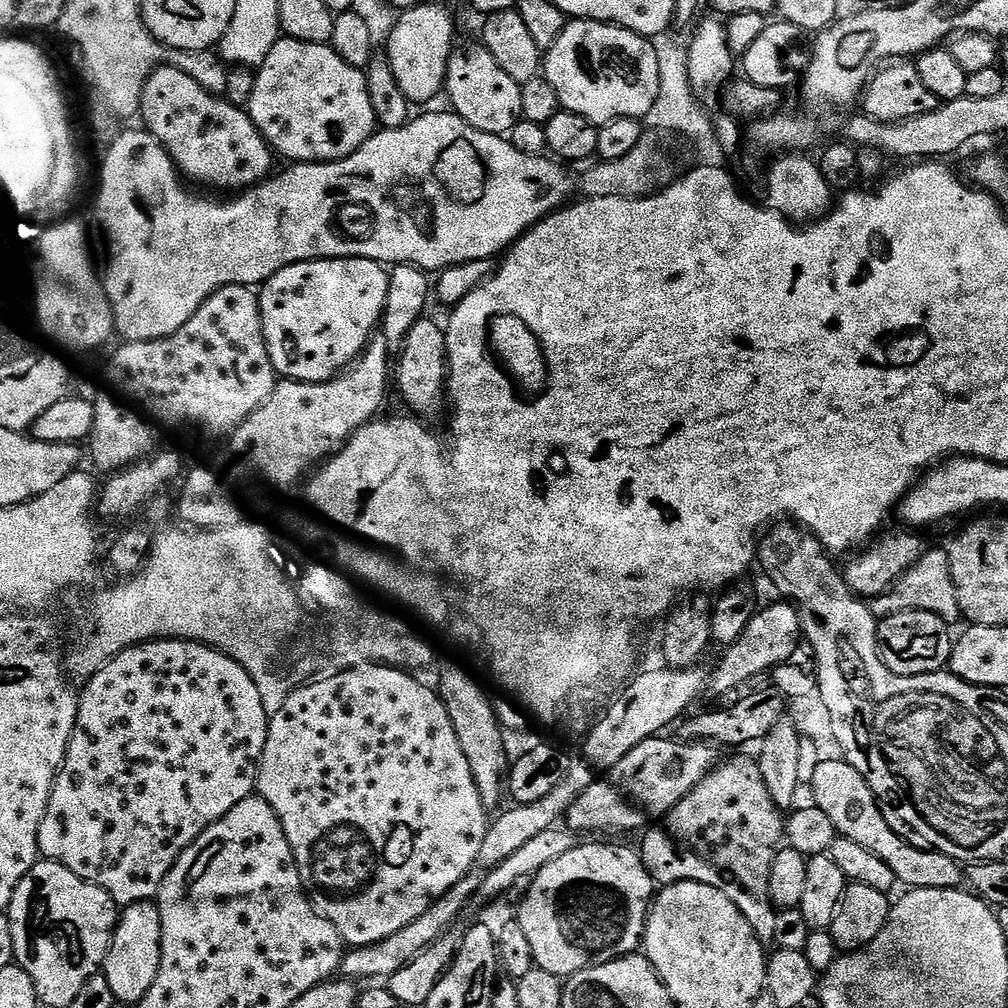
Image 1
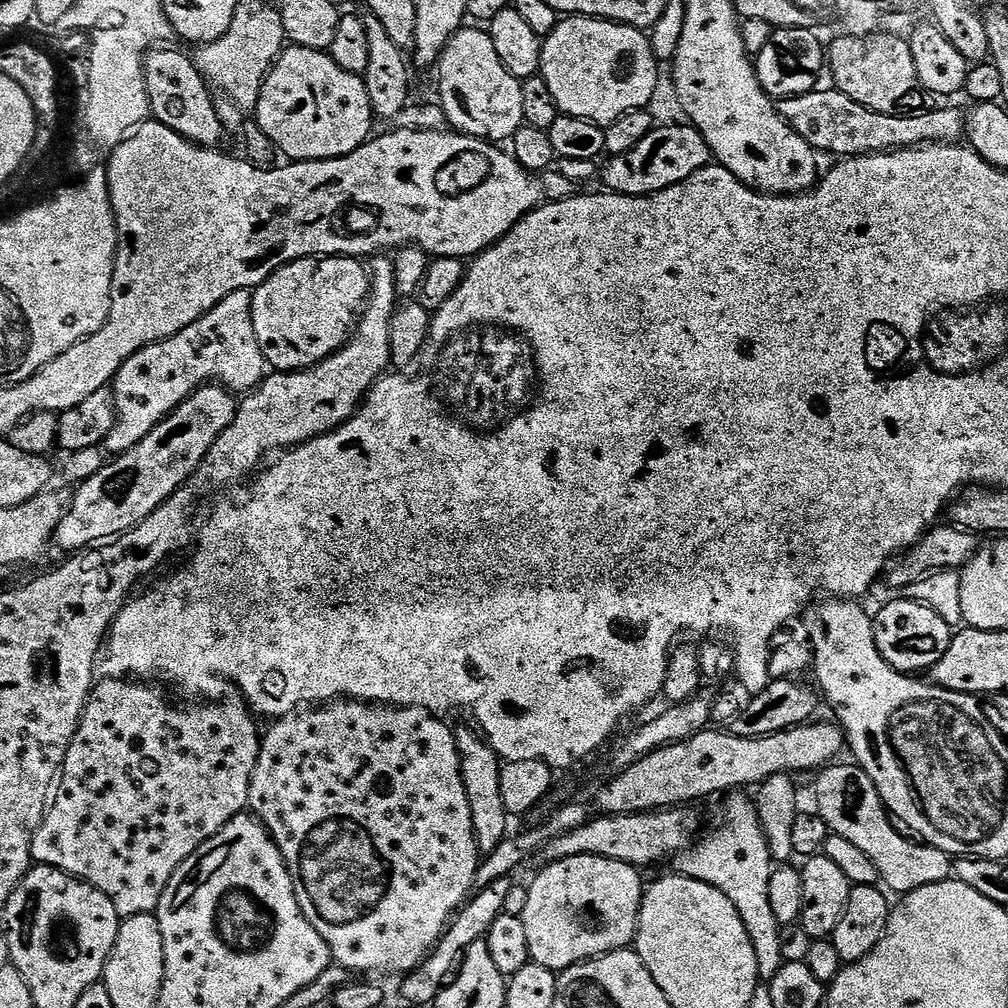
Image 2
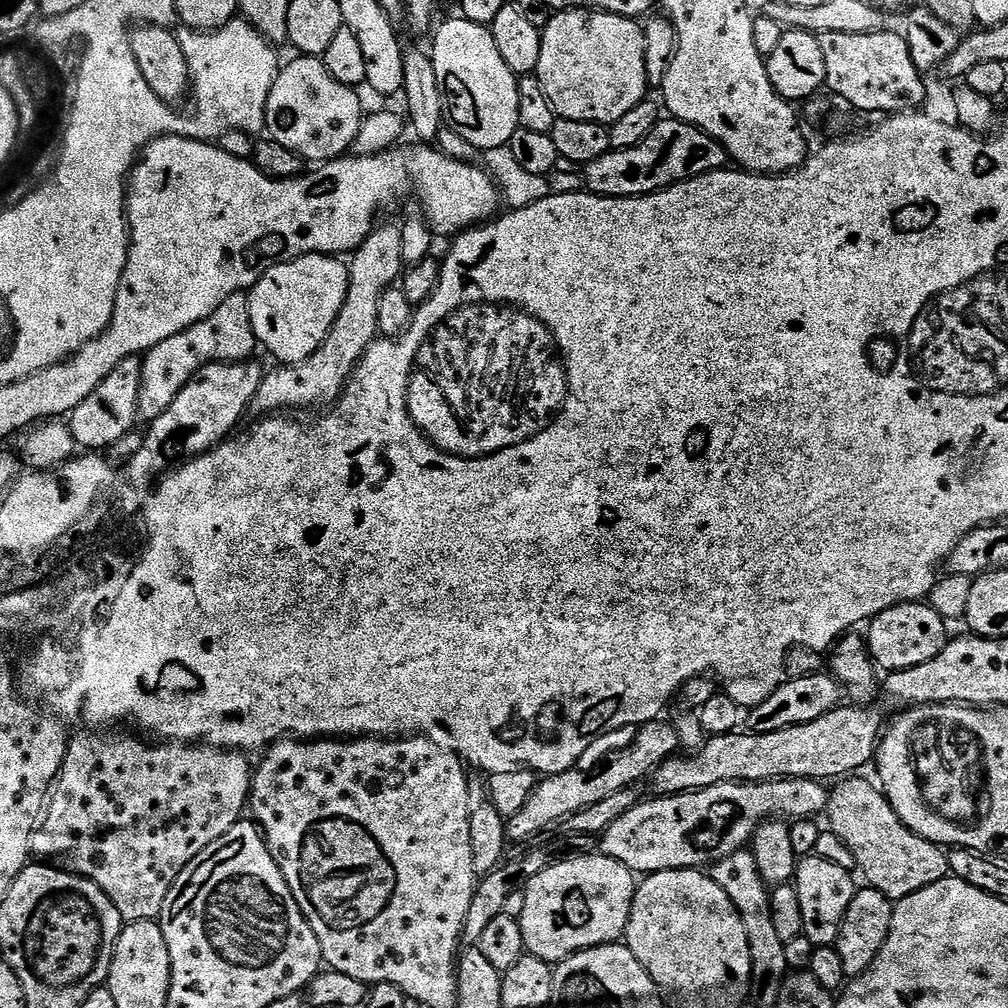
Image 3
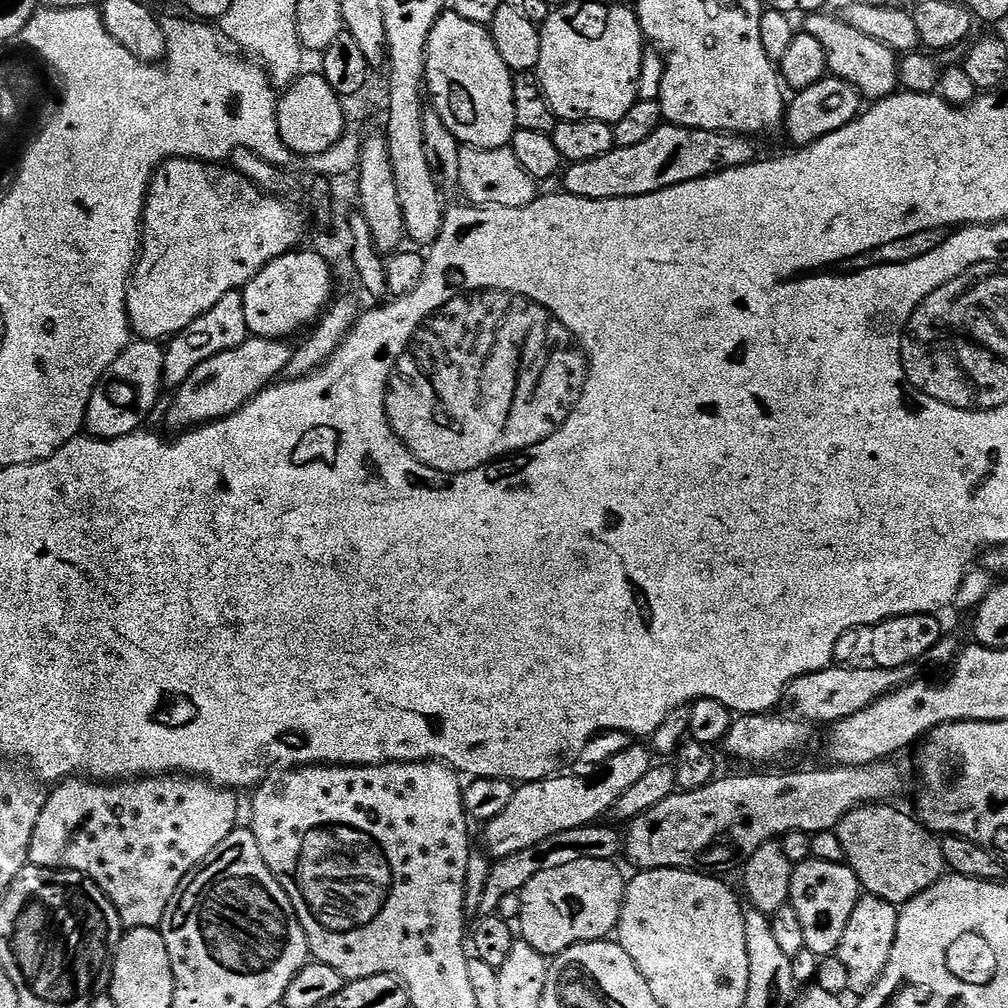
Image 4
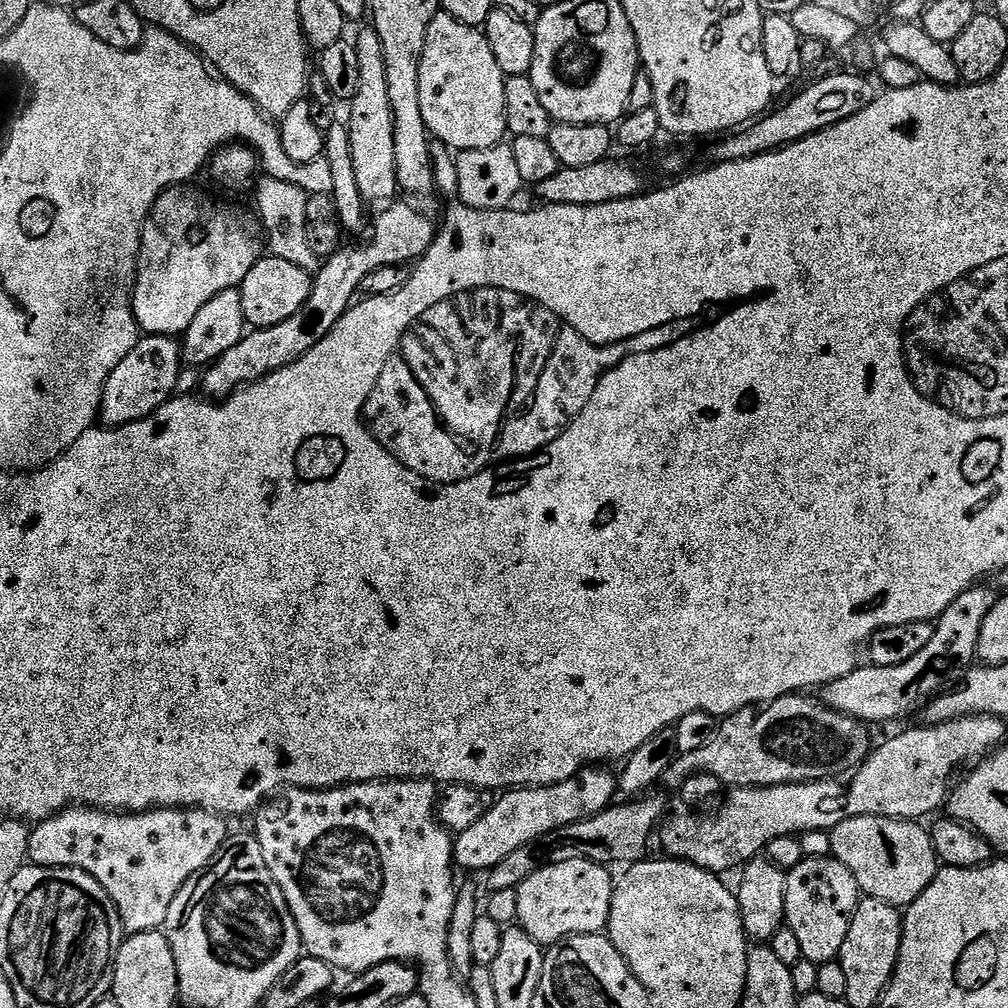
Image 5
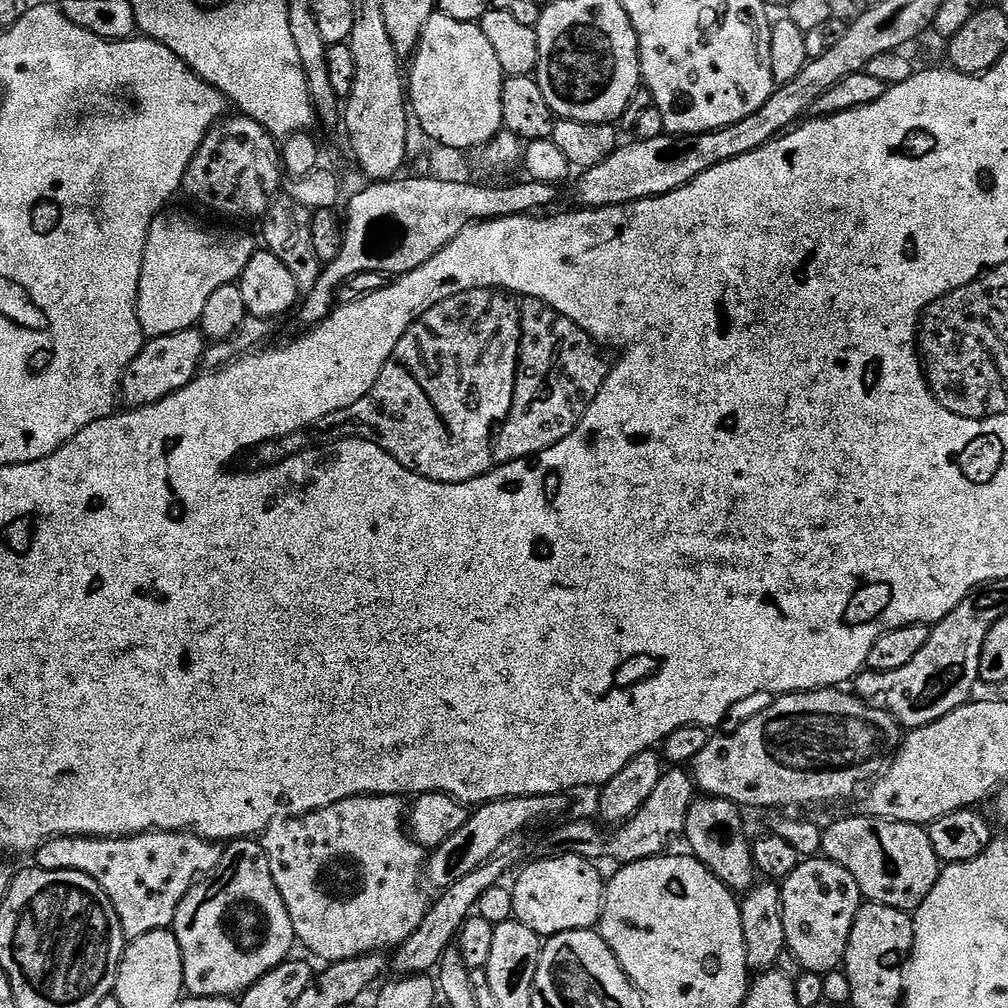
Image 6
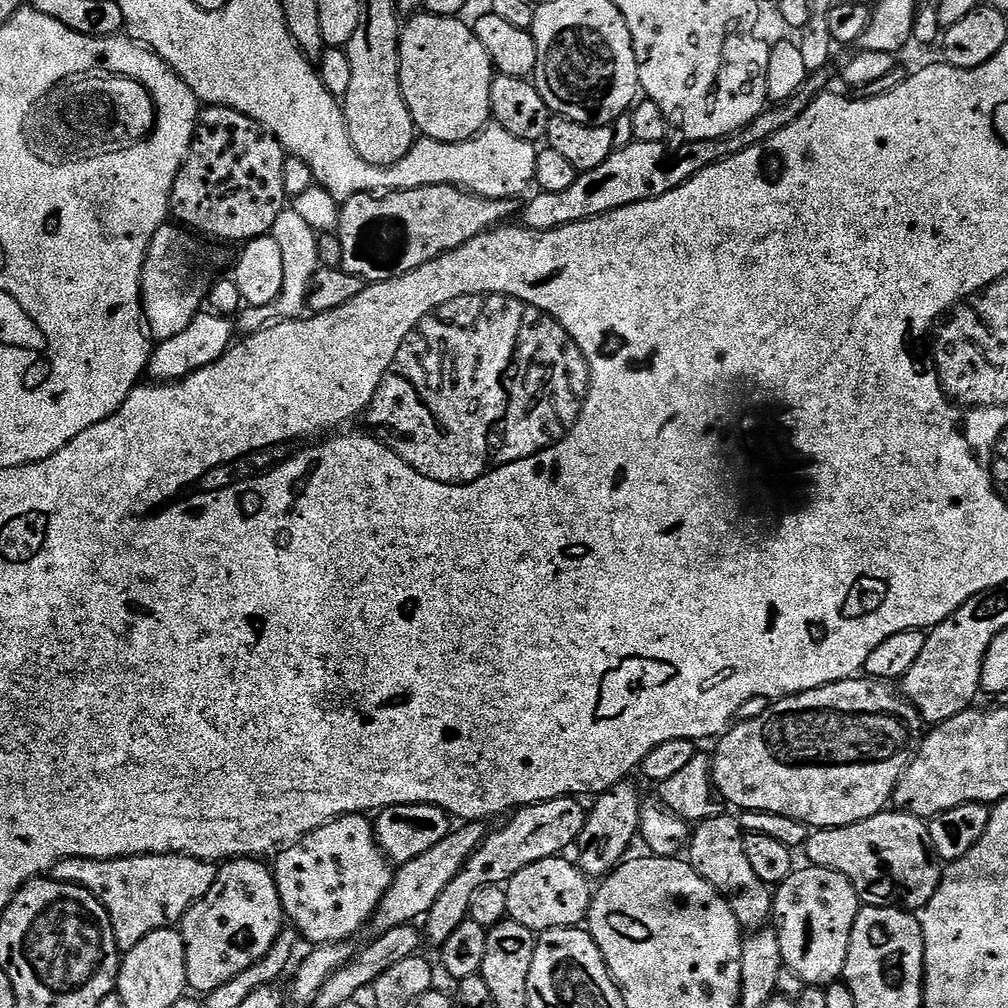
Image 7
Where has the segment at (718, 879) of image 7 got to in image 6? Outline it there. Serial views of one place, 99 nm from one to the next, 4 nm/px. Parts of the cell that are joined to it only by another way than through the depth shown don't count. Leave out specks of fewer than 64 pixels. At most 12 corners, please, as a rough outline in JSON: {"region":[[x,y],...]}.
{"region":[[693,799],[682,833],[726,887],[758,880],[741,805]]}

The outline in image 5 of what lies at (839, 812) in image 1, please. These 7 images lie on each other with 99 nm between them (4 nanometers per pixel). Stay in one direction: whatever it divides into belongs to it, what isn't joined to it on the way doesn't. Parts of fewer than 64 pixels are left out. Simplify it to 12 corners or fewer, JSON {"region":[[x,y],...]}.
{"region":[[846,818],[832,856],[904,910],[936,877],[920,822]]}

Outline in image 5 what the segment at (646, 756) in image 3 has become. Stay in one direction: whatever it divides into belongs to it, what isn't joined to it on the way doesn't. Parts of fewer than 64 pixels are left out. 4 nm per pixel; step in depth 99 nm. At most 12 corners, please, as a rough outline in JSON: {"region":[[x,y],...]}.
{"region":[[618,776],[503,793],[455,837],[457,869],[487,873],[514,850],[612,807]]}

